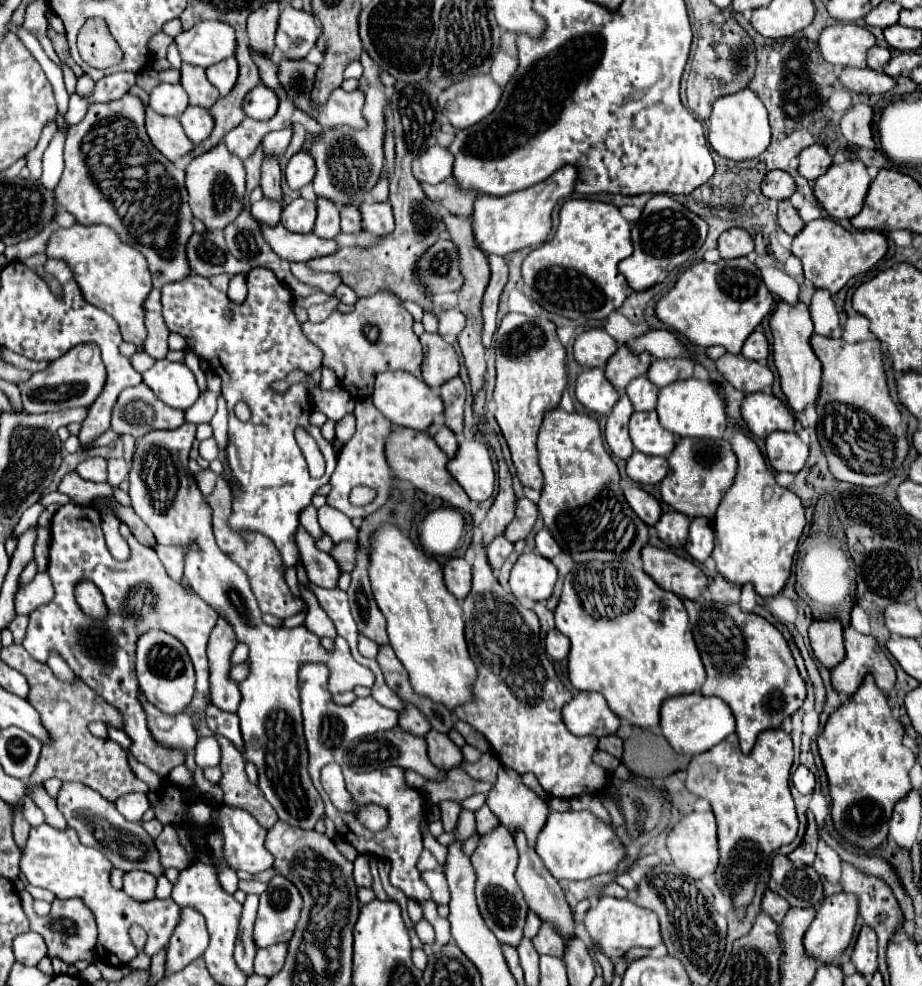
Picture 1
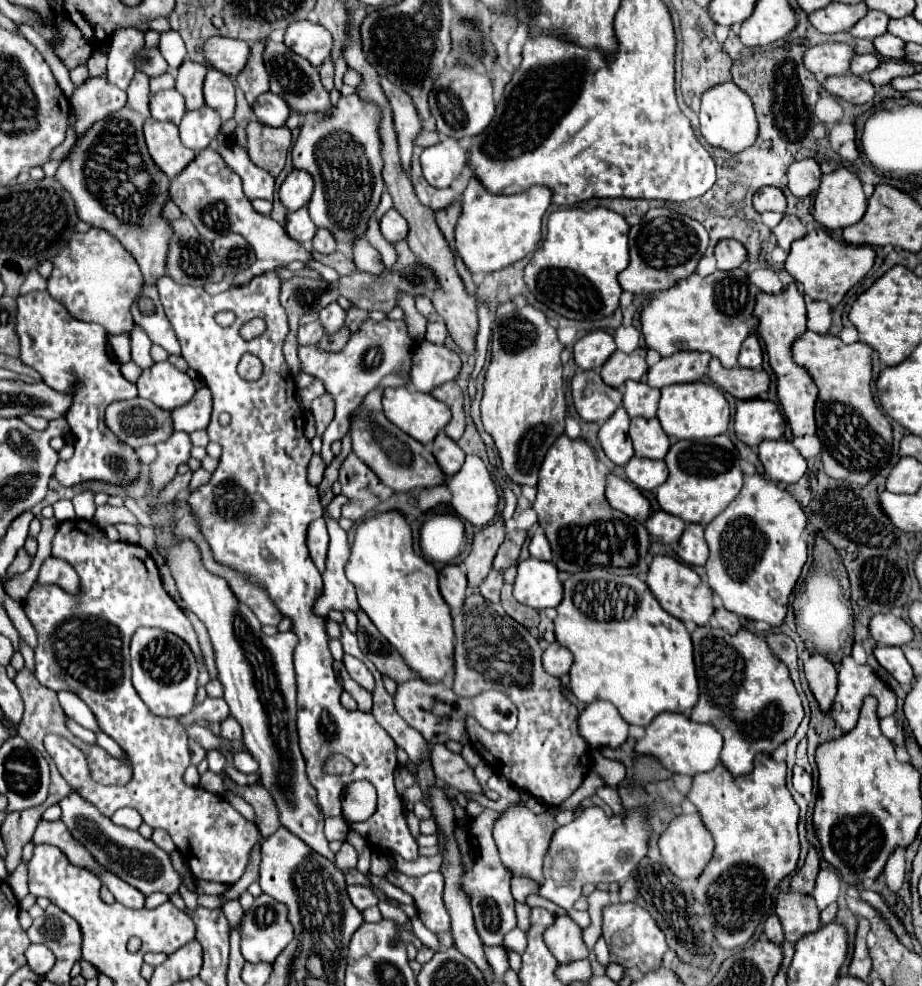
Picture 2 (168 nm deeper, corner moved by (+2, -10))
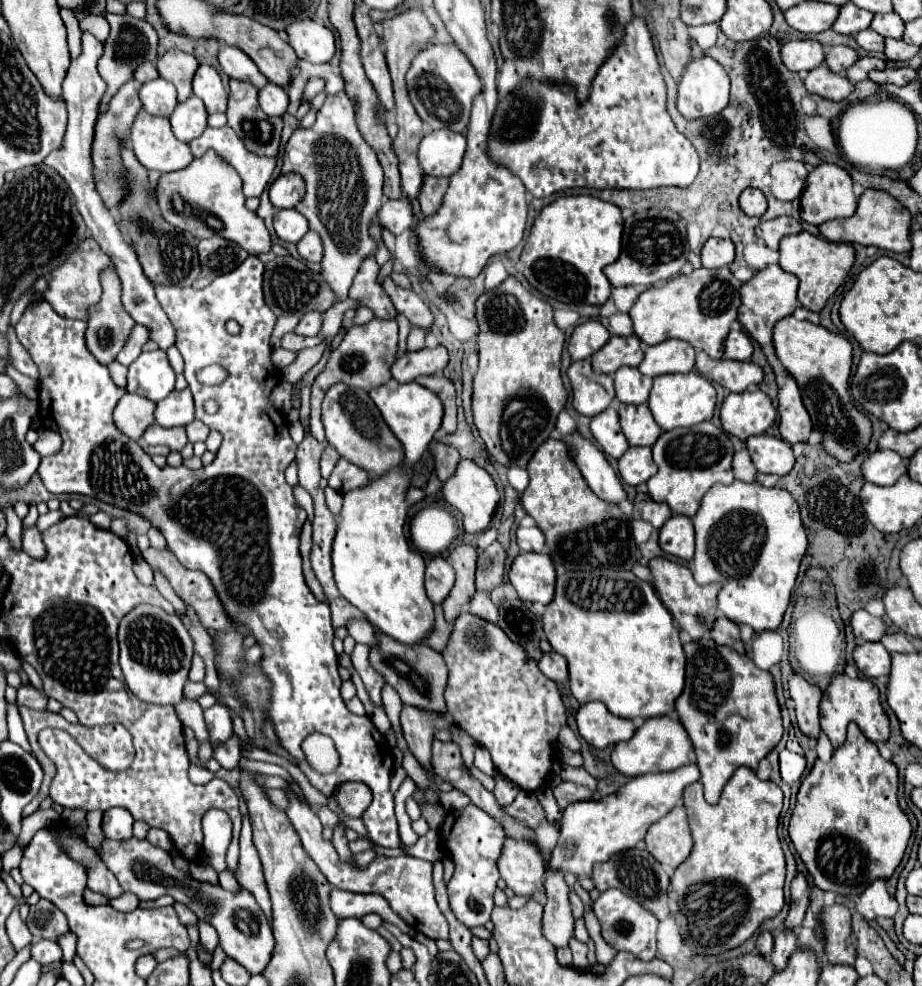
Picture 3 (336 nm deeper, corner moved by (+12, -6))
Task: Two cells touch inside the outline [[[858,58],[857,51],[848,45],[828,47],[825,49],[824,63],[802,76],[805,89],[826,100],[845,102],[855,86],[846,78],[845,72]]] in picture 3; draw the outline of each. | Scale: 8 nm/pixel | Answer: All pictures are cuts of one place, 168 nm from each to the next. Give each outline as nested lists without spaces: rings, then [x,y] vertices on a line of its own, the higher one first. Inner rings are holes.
[[[840,44],[825,49],[824,63],[835,74],[845,75],[846,70],[858,58],[859,56],[856,50],[848,47],[848,45]]]
[[[825,63],[807,71],[802,79],[805,89],[810,94],[836,102],[845,102],[855,86],[855,83],[849,82],[845,75],[830,71]]]

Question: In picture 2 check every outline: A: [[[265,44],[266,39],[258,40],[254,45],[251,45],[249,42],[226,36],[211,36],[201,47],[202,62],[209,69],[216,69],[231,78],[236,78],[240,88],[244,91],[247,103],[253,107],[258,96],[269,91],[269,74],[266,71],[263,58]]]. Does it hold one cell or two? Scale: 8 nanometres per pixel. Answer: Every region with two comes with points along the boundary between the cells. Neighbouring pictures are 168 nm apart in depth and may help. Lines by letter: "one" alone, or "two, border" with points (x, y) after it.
A: two, border (251, 45), (247, 60), (235, 77)

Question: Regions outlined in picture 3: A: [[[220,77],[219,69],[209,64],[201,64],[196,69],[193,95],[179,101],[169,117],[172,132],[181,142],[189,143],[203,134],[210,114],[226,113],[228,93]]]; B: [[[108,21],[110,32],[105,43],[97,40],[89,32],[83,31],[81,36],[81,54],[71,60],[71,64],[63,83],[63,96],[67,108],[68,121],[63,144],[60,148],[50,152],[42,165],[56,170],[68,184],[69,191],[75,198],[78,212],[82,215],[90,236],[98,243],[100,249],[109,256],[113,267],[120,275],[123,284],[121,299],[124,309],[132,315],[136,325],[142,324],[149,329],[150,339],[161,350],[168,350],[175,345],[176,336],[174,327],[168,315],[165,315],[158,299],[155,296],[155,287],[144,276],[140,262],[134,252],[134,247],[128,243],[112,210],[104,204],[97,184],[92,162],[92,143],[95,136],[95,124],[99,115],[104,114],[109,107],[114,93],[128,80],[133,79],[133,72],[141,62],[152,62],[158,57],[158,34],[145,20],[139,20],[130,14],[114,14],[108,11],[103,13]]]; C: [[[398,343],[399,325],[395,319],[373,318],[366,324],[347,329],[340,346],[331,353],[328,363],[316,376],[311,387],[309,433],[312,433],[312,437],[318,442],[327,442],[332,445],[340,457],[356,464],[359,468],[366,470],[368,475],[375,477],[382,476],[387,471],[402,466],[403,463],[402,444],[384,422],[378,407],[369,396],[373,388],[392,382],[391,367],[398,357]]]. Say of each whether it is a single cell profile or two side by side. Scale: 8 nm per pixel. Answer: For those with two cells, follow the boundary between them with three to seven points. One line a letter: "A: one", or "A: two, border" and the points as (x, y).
A: two, border (193, 95), (203, 103), (205, 110), (209, 114)
B: two, border (103, 43), (103, 53), (96, 63), (97, 72), (105, 83), (97, 104), (98, 115)
C: two, border (368, 393), (343, 382), (334, 383), (324, 393), (320, 422), (326, 441)

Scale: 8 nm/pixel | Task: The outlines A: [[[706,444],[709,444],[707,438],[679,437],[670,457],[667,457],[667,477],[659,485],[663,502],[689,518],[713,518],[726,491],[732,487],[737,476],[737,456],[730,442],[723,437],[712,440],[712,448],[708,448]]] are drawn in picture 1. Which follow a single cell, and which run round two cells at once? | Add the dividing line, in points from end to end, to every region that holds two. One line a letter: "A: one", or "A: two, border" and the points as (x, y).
A: one

